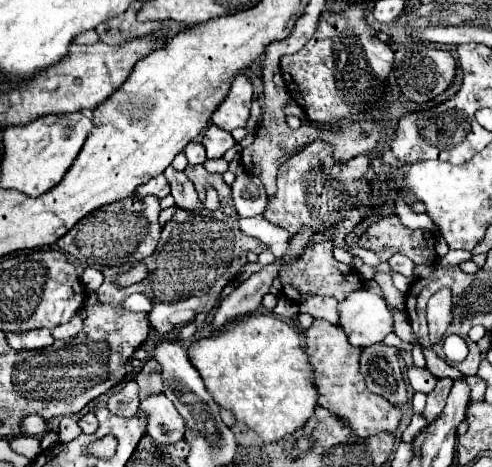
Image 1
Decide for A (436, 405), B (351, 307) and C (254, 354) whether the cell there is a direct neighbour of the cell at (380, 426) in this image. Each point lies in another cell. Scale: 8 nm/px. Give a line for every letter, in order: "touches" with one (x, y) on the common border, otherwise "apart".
A: apart
B: touches (347, 337)
C: touches (311, 370)

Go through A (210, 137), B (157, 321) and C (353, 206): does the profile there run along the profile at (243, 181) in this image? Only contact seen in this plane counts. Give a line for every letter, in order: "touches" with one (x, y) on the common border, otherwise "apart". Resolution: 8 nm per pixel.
A: apart
B: touches (233, 202)
C: touches (266, 206)

